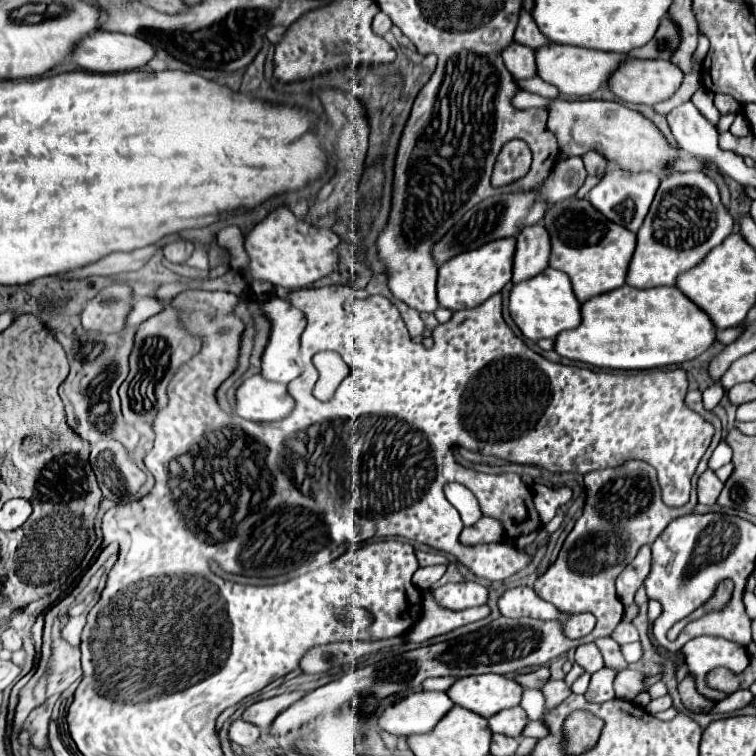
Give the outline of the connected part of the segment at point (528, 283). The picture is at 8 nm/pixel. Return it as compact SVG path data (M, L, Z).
M547 267L543 273L531 279L513 283L513 289L509 293L509 315L527 339L553 339L561 331L575 329L581 323L581 305L571 293L571 283L567 281L567 275Z

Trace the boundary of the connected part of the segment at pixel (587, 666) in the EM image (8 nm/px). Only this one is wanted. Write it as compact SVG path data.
M587 643L587 645L579 645L575 651L575 661L587 671L587 673L595 673L603 667L603 657L597 649L595 643Z

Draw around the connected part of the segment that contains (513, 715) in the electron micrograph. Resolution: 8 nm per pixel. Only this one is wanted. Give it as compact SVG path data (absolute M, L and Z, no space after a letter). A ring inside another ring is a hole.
M511 707L511 709L499 711L491 717L489 729L493 733L501 733L501 735L507 735L507 737L519 737L527 723L529 723L527 713L521 707Z

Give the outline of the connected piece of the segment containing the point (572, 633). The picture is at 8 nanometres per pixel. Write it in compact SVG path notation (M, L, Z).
M561 613L561 621L565 623L565 635L571 637L571 639L585 637L595 627L595 617L591 617L591 613L581 613L581 615L575 615L575 617L567 617L567 615Z

